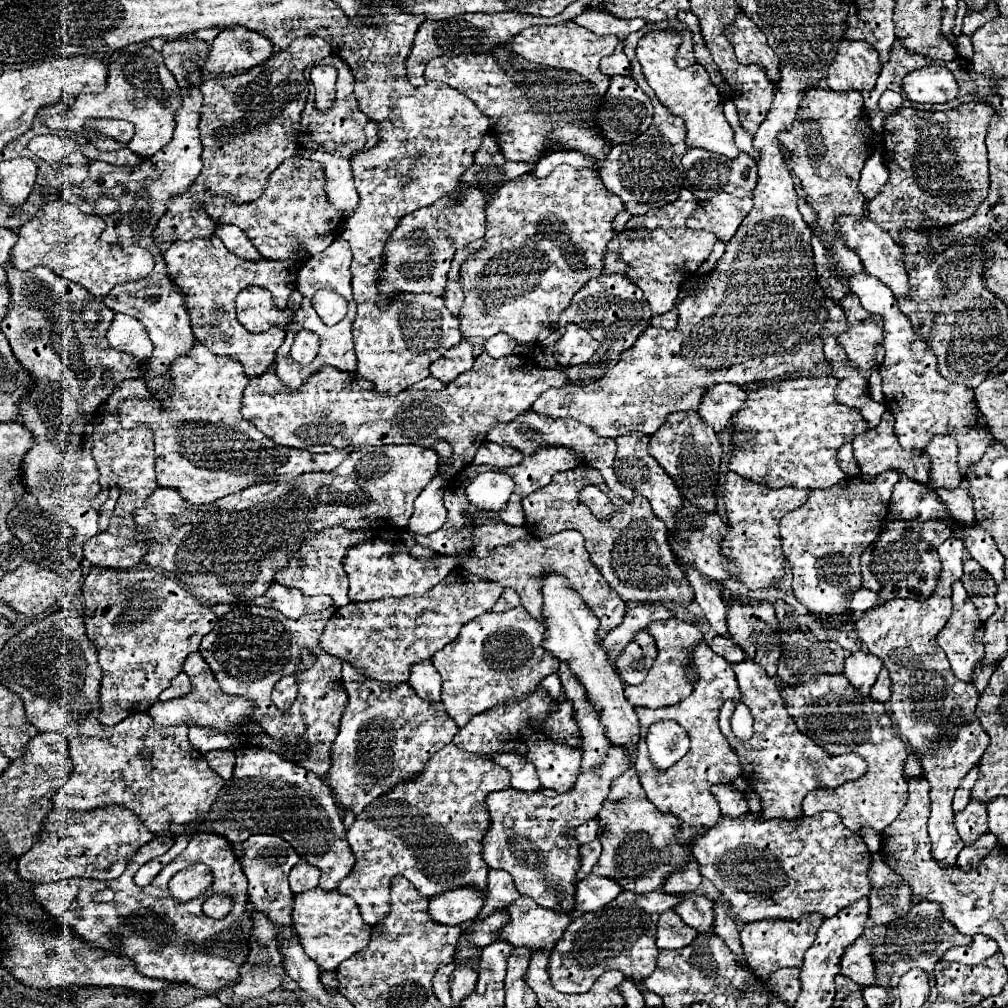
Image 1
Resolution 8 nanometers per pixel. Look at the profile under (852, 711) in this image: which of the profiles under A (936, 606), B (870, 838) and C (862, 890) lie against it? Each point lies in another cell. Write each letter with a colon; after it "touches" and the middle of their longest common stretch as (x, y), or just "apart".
A: touches (896, 730)
B: touches (870, 828)
C: touches (838, 815)

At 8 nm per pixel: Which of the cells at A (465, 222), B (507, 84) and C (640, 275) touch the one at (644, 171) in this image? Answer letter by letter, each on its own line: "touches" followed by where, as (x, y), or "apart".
A: apart
B: touches (603, 159)
C: touches (661, 207)

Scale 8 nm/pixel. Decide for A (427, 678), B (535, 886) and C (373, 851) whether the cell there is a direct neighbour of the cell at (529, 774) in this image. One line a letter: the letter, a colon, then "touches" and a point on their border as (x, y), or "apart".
A: apart
B: touches (524, 790)
C: touches (503, 768)

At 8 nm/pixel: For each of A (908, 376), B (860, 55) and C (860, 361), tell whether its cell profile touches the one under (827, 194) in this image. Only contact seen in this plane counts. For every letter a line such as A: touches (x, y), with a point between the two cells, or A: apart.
A: touches (849, 279)
B: touches (844, 91)
C: touches (844, 296)

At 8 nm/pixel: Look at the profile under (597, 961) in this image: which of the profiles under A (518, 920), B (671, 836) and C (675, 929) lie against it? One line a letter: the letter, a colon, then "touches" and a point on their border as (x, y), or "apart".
A: touches (563, 934)
B: touches (642, 893)
C: touches (659, 919)

